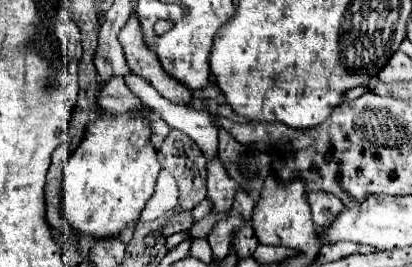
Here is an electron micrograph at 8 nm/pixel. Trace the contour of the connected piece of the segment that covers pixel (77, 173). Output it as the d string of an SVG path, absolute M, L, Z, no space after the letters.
M101 114L99 120L91 122L87 134L79 148L73 152L63 180L63 200L67 220L77 236L91 236L93 240L105 240L111 236L121 236L121 232L141 218L141 212L155 192L155 182L159 178L161 166L155 150L149 144L149 120L139 116L111 116Z

